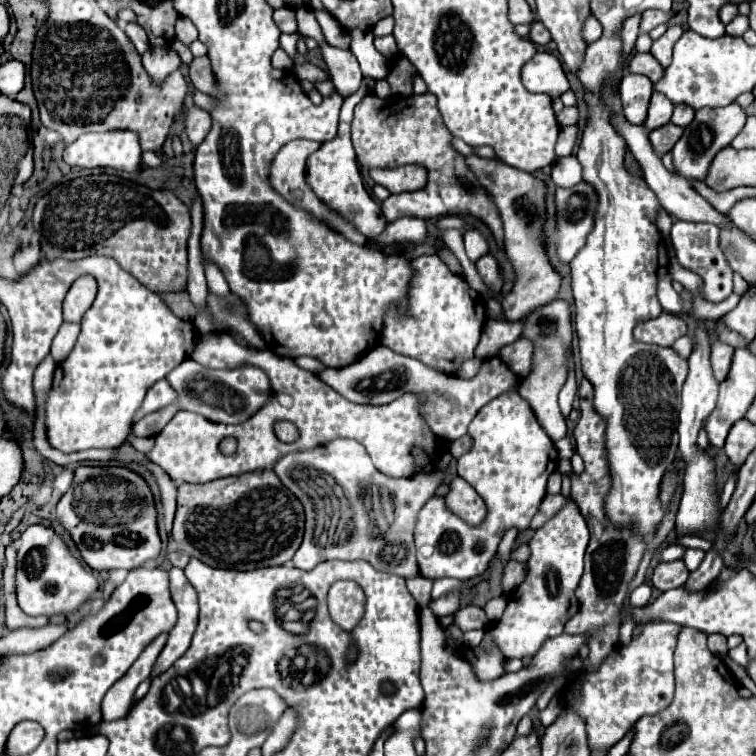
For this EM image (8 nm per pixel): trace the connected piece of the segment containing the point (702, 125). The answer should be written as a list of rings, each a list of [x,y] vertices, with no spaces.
[[[731,103],[721,109],[699,109],[695,113],[695,119],[691,121],[691,125],[685,127],[683,137],[673,147],[675,173],[685,175],[687,179],[703,181],[707,177],[707,171],[709,171],[713,157],[735,139],[735,135],[743,129],[745,119],[747,119],[747,115],[737,103]]]

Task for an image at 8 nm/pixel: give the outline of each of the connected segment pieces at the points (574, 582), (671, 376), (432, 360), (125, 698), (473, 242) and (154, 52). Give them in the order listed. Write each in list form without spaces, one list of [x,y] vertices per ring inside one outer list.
[[[573,503],[565,505],[551,521],[539,527],[529,541],[531,557],[527,561],[527,577],[511,595],[503,617],[497,621],[493,637],[505,657],[531,659],[541,645],[555,635],[561,635],[565,623],[577,613],[575,589],[583,575],[583,555],[589,543],[585,519]]]
[[[585,91],[585,101],[589,105],[589,121],[583,131],[577,159],[583,165],[583,181],[589,181],[599,189],[599,207],[595,213],[593,233],[589,233],[585,247],[569,263],[575,297],[575,329],[579,337],[581,367],[595,389],[595,409],[607,419],[609,469],[613,477],[613,487],[605,501],[607,517],[617,525],[637,523],[637,533],[649,537],[657,531],[659,521],[663,519],[663,509],[657,495],[663,473],[671,467],[677,455],[677,415],[681,409],[681,385],[685,381],[689,361],[681,357],[673,347],[647,345],[633,339],[635,323],[653,319],[663,313],[663,307],[657,299],[657,283],[659,273],[663,271],[663,265],[665,261],[669,261],[669,257],[667,243],[657,229],[657,215],[661,205],[657,201],[657,195],[641,177],[625,171],[625,139],[621,139],[621,135],[617,135],[615,127],[609,123],[609,111],[605,111],[601,101],[589,91]]]
[[[421,255],[411,265],[417,275],[409,291],[407,317],[399,317],[393,311],[387,315],[381,345],[409,355],[443,375],[459,375],[461,363],[473,357],[479,343],[479,333],[485,323],[485,301],[461,275],[451,273],[435,255]]]
[[[161,633],[141,655],[139,659],[133,663],[133,667],[107,691],[101,703],[102,719],[105,721],[115,721],[121,719],[135,697],[135,691],[139,687],[141,681],[145,681],[151,675],[151,669],[159,657],[159,653],[163,651],[165,643],[167,643],[167,633]]]
[[[467,231],[463,237],[465,237],[465,251],[469,261],[475,263],[479,257],[483,257],[489,251],[487,241],[477,231]]]
[[[151,47],[143,55],[143,67],[155,85],[161,85],[181,65],[179,55],[173,49]]]

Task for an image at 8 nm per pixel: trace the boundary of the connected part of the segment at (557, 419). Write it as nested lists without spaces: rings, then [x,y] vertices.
[[[553,299],[551,303],[533,309],[523,321],[523,337],[527,337],[535,351],[533,351],[533,363],[531,363],[531,373],[521,381],[519,385],[519,395],[529,401],[537,421],[545,429],[545,433],[553,439],[559,441],[567,433],[567,423],[565,417],[559,411],[557,405],[557,393],[567,381],[569,375],[569,353],[571,353],[571,341],[573,341],[573,329],[571,329],[571,309],[565,299]]]

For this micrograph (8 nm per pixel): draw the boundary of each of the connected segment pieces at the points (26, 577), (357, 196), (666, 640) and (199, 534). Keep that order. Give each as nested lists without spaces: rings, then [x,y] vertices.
[[[31,525],[17,541],[17,597],[27,615],[69,615],[99,589],[97,577],[71,553],[51,525]]]
[[[365,79],[361,89],[357,93],[353,93],[349,99],[345,99],[345,103],[341,107],[341,119],[339,119],[337,137],[333,141],[321,143],[321,147],[307,159],[307,181],[309,181],[311,189],[329,207],[333,207],[335,211],[345,215],[363,235],[367,235],[367,239],[377,237],[387,227],[387,223],[385,223],[385,219],[381,219],[381,207],[363,189],[359,165],[357,165],[355,151],[353,151],[353,145],[351,145],[351,121],[353,121],[353,107],[361,101],[365,91],[373,91],[373,87],[375,87],[375,81]]]
[[[653,621],[641,627],[641,633],[631,645],[621,647],[605,659],[595,673],[585,673],[581,679],[581,701],[575,703],[579,713],[587,721],[587,735],[591,751],[607,751],[611,745],[621,741],[633,723],[643,715],[655,715],[667,709],[673,701],[673,649],[679,625]]]
[[[273,469],[223,477],[209,483],[181,483],[173,539],[179,551],[219,569],[257,569],[291,561],[303,539],[305,515],[299,499],[283,487]]]

